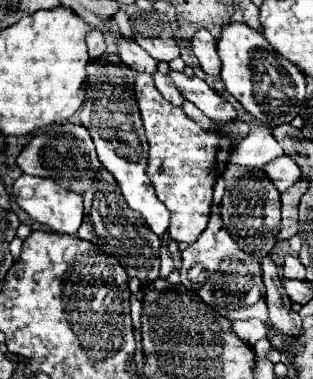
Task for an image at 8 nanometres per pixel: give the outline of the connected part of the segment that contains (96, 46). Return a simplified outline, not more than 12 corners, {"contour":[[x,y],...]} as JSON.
{"contour":[[92,27],[86,35],[90,59],[106,55],[104,35]]}

